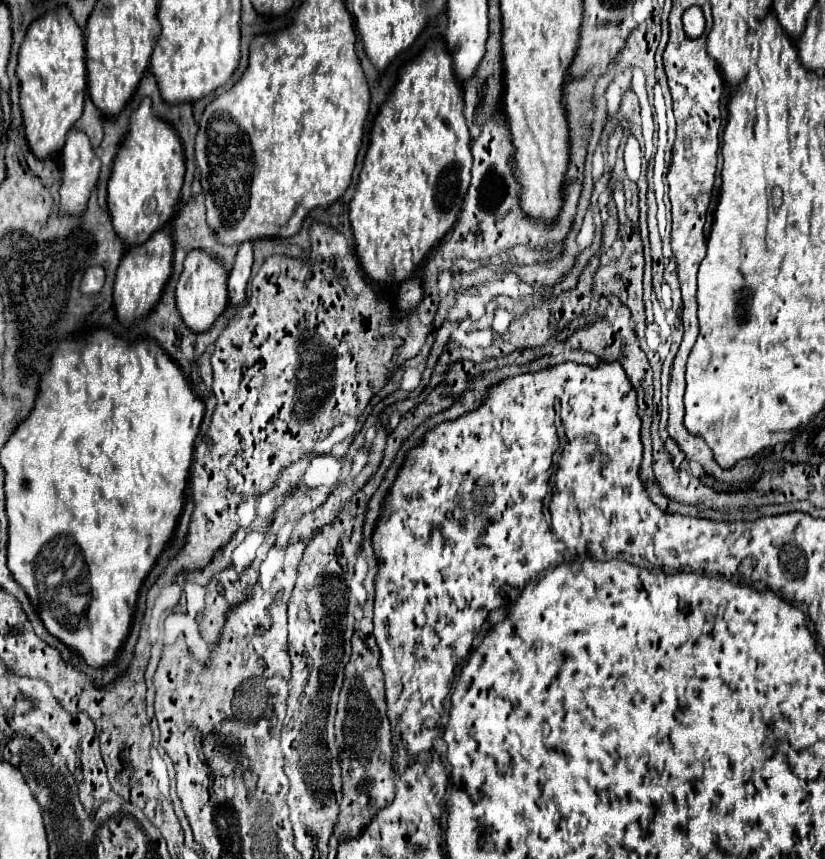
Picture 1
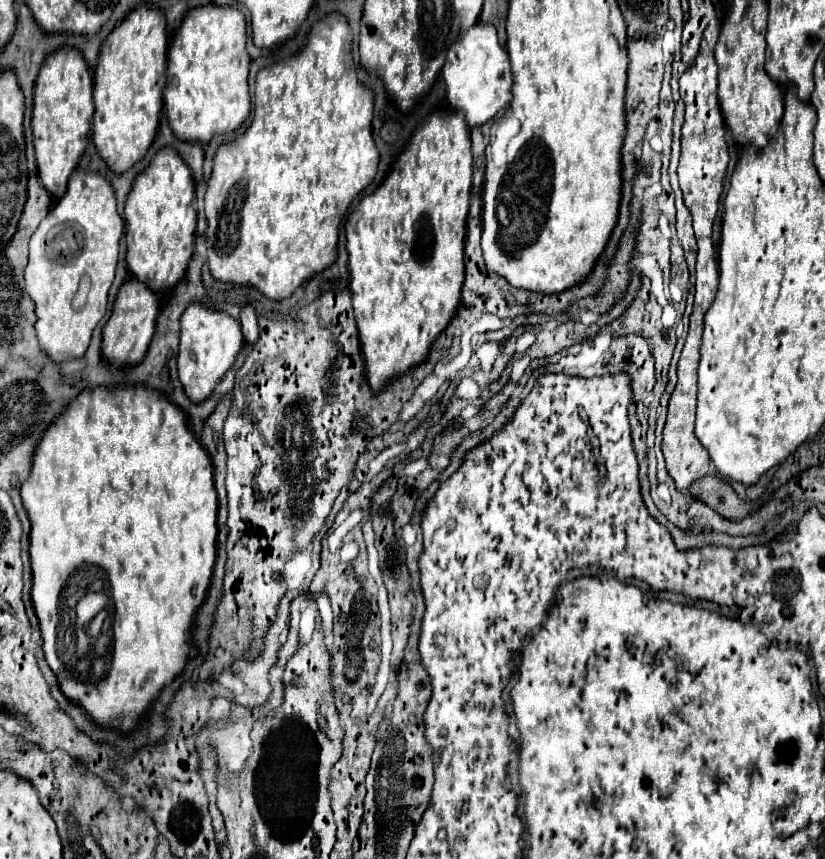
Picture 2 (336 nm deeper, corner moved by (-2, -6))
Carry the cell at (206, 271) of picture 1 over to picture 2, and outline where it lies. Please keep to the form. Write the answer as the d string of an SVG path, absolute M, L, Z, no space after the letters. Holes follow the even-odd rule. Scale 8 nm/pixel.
M190 303L190 307L182 313L178 373L180 383L184 385L184 391L192 401L204 401L214 391L222 375L232 367L242 341L240 323L236 319L222 311L208 309L202 303Z

